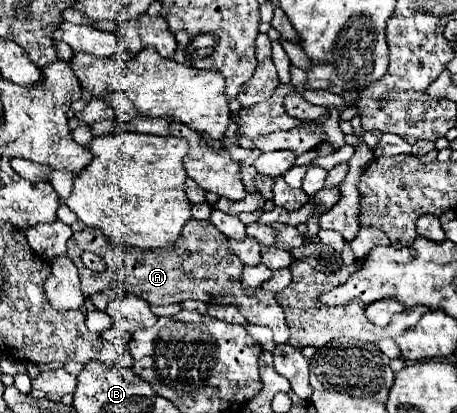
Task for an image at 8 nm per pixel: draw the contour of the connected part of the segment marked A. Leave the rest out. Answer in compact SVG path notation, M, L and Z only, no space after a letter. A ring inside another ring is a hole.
M192 218L184 226L180 238L174 244L164 246L160 250L140 250L124 244L114 244L100 232L100 228L84 228L82 232L74 232L68 240L66 256L78 268L84 296L94 296L96 292L102 292L106 288L116 288L118 292L136 294L144 298L148 304L174 304L192 298L202 300L206 304L244 306L244 318L250 324L272 328L276 344L284 344L290 338L284 312L278 306L272 292L266 292L262 288L250 296L242 292L242 262L230 250L228 238L220 230L216 230L210 220ZM82 252L94 252L96 256L100 256L106 262L106 270L94 274L94 270L82 264Z

